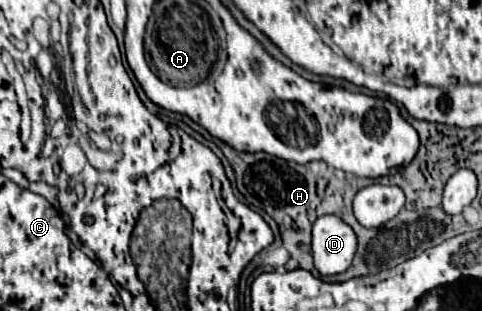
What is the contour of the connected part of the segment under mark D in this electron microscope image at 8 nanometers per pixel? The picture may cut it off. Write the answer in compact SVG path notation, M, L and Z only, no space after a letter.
M337 214L319 216L313 224L313 260L323 276L341 274L351 266L357 250L353 228Z

